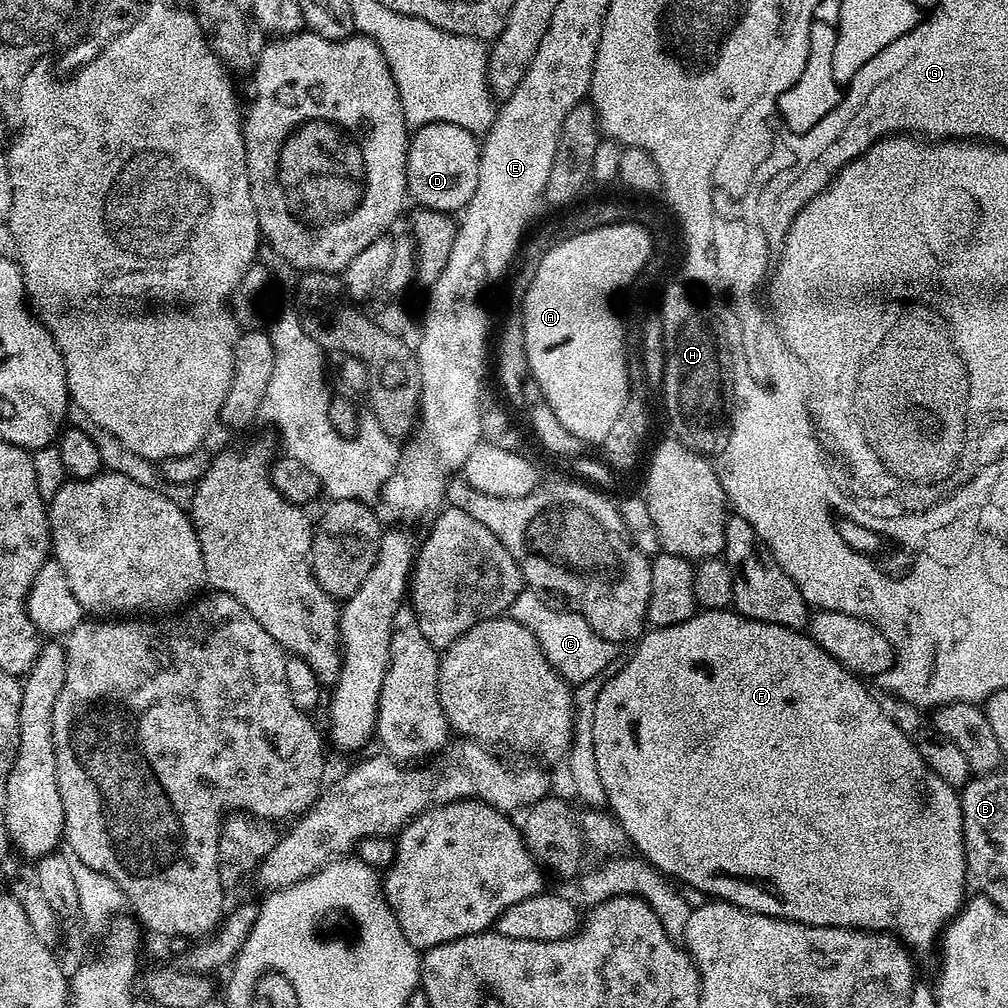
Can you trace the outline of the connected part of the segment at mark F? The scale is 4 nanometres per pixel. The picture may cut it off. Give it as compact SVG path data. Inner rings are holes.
M707 610L697 611L696 615L690 617L686 622L678 622L678 626L666 626L665 628L652 628L645 631L640 637L632 657L617 670L611 677L605 679L602 690L596 699L596 705L592 711L592 733L594 734L594 759L598 762L598 775L602 778L602 790L606 790L608 799L607 807L611 815L616 817L620 828L624 831L627 843L632 843L637 853L647 860L665 876L681 885L696 887L704 892L709 898L727 900L729 904L736 904L739 908L745 908L751 912L761 912L767 916L777 916L783 920L793 920L799 924L809 924L819 928L858 928L865 932L886 932L903 942L909 949L928 948L932 943L941 939L942 933L948 927L960 909L966 903L964 896L964 883L969 883L968 863L966 862L966 850L964 849L964 827L962 826L962 806L957 789L946 786L930 766L918 754L915 739L908 736L884 713L884 708L868 693L868 688L861 677L855 676L853 672L845 670L837 660L822 646L812 641L812 637L795 628L783 628L777 624L767 624L757 620L748 620L735 610L723 612L710 612Z

